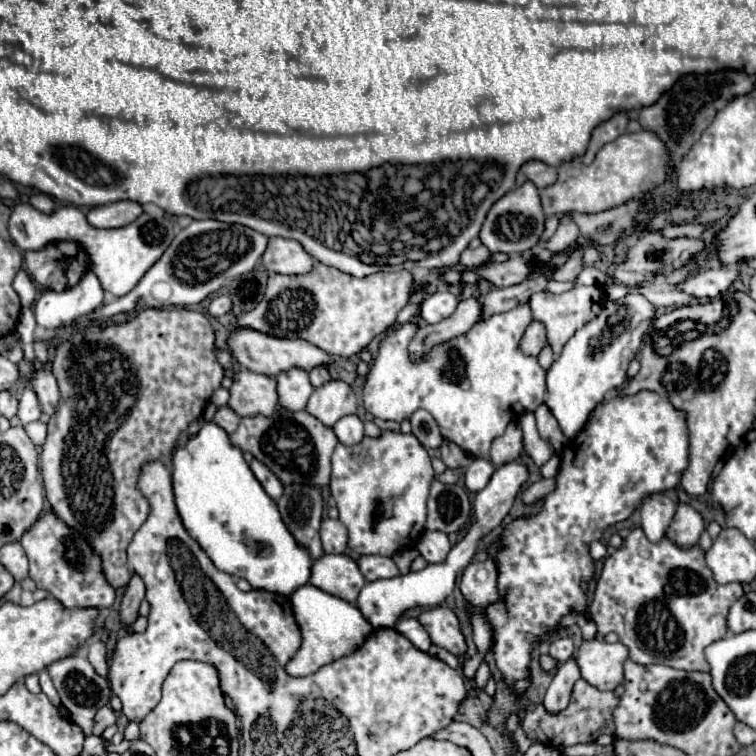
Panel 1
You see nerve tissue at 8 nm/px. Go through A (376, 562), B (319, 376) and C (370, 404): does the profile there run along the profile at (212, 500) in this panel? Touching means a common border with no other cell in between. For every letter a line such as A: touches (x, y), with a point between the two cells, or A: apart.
A: apart
B: apart
C: apart

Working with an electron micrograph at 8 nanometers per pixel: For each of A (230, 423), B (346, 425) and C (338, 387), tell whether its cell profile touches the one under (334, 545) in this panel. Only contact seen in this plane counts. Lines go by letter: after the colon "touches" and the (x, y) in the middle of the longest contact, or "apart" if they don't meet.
A: apart
B: apart
C: apart

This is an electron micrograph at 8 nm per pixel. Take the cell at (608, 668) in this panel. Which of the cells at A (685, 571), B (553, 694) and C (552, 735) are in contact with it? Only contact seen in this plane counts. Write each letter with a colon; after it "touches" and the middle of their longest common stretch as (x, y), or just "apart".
A: touches (625, 646)
B: touches (578, 666)
C: touches (595, 686)

